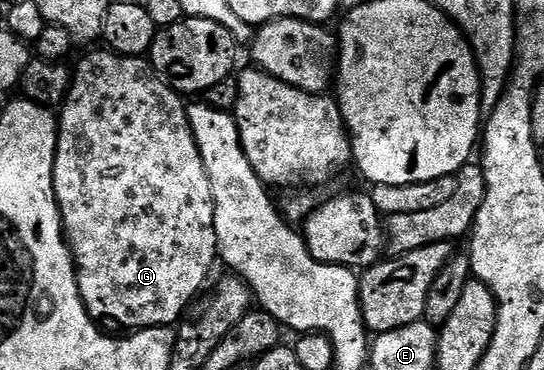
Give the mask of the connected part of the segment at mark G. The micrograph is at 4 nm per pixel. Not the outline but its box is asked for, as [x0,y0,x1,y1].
[54,51,218,331]

